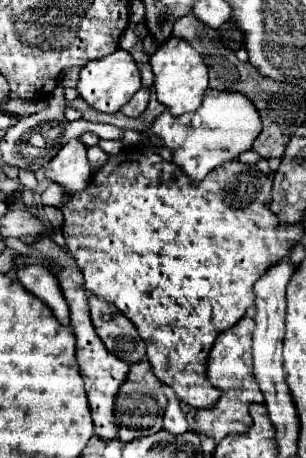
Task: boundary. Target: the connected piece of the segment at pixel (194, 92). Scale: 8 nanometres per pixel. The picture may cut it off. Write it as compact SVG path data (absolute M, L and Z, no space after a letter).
M169 37L169 41L165 41L165 47L159 47L151 55L151 69L155 77L153 87L157 101L165 105L165 109L173 117L179 117L183 113L193 113L199 109L203 101L203 93L207 89L207 67L203 63L203 57L189 43L177 37Z

